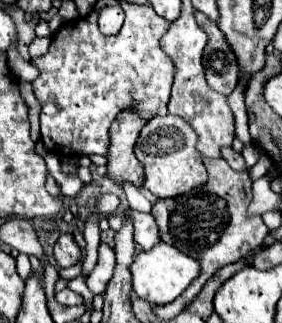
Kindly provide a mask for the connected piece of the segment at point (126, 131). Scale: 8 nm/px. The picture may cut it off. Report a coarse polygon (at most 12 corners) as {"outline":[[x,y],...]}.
{"outline":[[123,109],[111,125],[107,175],[143,179],[135,143],[145,119]]}

